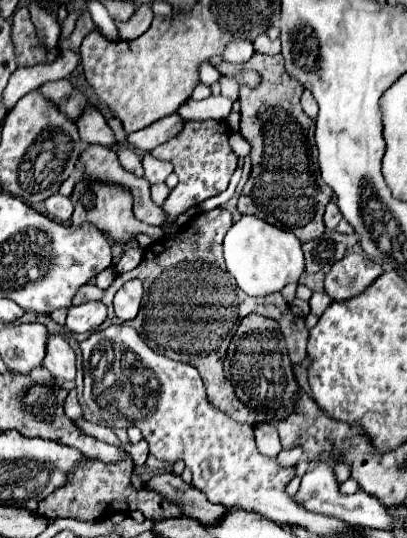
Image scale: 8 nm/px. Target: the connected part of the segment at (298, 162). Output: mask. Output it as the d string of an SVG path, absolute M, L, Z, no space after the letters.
M255 53L251 61L243 65L233 65L223 61L217 65L221 75L235 77L241 71L253 69L261 75L257 87L243 85L239 89L241 103L241 135L251 143L251 161L253 171L245 189L239 197L237 209L243 215L257 215L277 225L285 231L297 235L299 241L311 241L323 235L323 211L333 197L333 189L323 183L317 169L317 147L315 147L315 121L309 119L301 105L299 97L303 87L291 79L283 67L283 57Z

